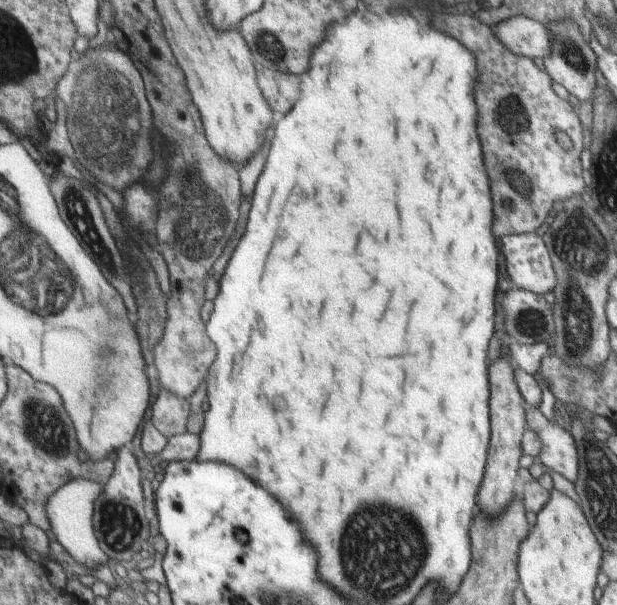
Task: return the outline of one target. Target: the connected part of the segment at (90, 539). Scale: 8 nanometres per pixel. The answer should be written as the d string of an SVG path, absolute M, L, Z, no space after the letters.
M74 480L66 484L62 490L58 490L56 496L47 502L47 512L53 524L53 532L58 542L66 548L66 551L76 562L86 567L98 568L100 564L108 562L107 556L102 552L102 547L96 535L93 523L95 515L95 502L102 494L103 484L90 482L90 480Z

